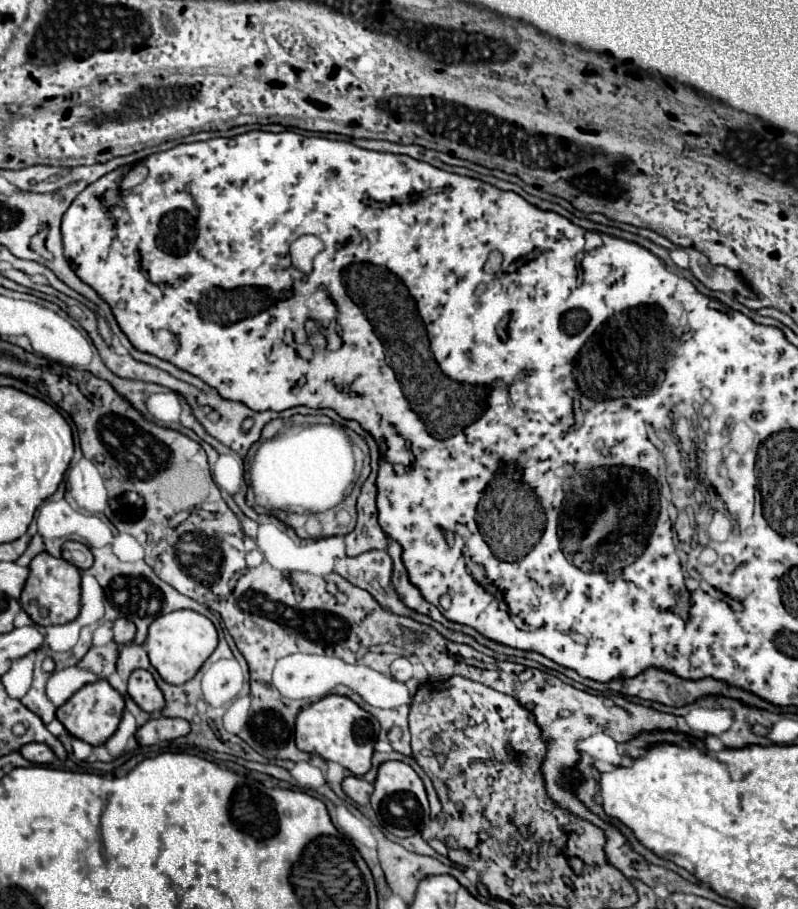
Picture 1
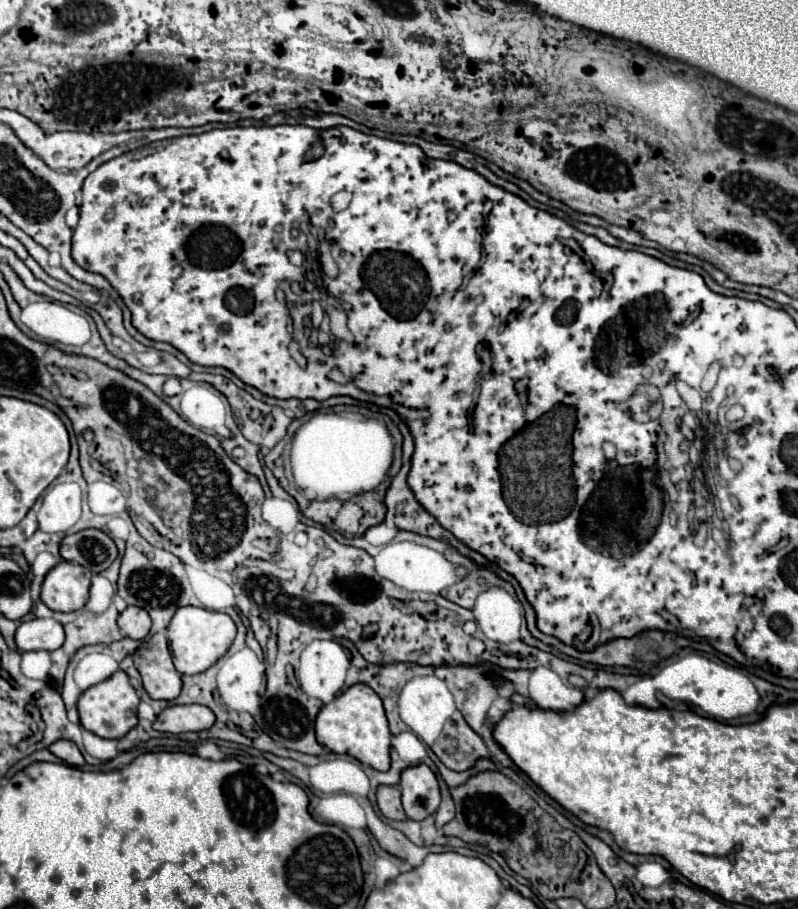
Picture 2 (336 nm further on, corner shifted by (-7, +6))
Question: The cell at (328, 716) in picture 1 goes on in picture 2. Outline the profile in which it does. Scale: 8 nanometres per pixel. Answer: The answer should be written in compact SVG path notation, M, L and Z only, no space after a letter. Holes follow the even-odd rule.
M352 685L342 695L332 699L316 715L316 739L320 745L334 753L348 753L364 765L376 771L388 771L390 767L390 739L388 721L380 703L380 697L368 685Z

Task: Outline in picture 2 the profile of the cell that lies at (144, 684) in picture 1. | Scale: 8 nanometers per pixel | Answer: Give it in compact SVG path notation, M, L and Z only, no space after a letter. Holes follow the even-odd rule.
M156 633L146 639L132 655L146 693L152 699L172 701L180 695L182 681L180 673L172 665L172 655L168 651L168 641L164 633Z

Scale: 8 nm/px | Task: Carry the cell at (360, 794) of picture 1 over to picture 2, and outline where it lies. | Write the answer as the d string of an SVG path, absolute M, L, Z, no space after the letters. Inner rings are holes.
M380 785L376 789L376 803L384 817L388 819L406 819L402 803L400 803L400 789L394 785Z

